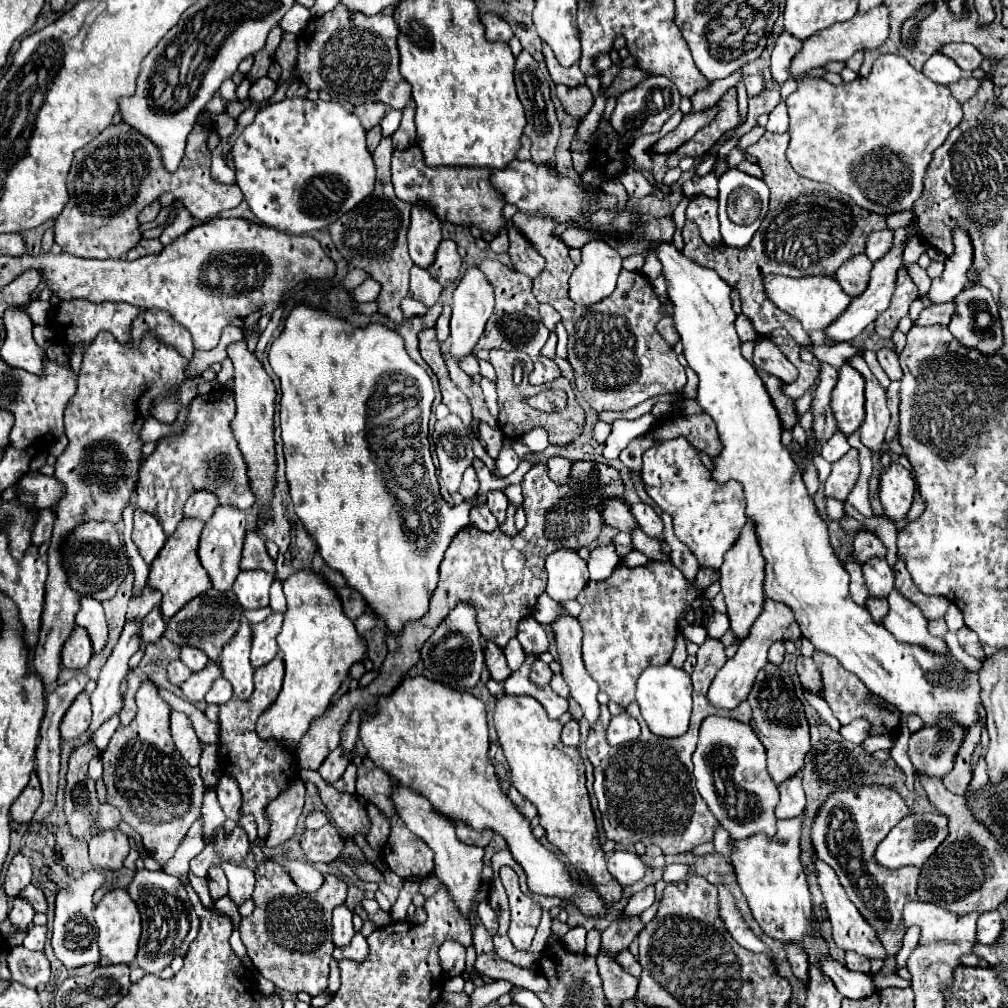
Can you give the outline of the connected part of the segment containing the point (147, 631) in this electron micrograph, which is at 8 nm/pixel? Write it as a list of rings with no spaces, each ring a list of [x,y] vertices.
[[[154,606],[154,610],[150,610],[150,614],[142,620],[142,642],[156,642],[158,638],[162,638],[164,634],[164,618],[162,612],[158,612],[158,606]]]

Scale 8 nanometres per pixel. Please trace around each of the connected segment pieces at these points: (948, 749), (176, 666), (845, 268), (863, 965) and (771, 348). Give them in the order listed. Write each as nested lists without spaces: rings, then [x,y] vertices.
[[[924,726],[910,736],[908,756],[914,764],[916,774],[944,778],[954,768],[954,756],[962,746],[964,728],[930,728]]]
[[[174,660],[174,662],[168,666],[168,680],[170,680],[172,684],[176,684],[176,686],[180,686],[182,682],[186,682],[190,674],[192,674],[192,670],[190,670],[186,664],[182,664],[180,660]]]
[[[866,254],[862,256],[854,256],[850,260],[846,260],[846,264],[842,264],[836,272],[836,280],[840,282],[842,290],[848,296],[860,296],[866,290],[866,284],[870,280],[870,270],[872,270],[872,262],[868,260]]]
[[[846,952],[846,966],[856,972],[870,974],[870,962],[866,956],[858,956],[856,952]]]
[[[766,338],[758,340],[756,346],[754,346],[754,364],[758,368],[778,376],[786,384],[794,382],[796,376],[798,376],[794,364],[780,352],[780,348],[770,344],[770,340],[766,340]]]

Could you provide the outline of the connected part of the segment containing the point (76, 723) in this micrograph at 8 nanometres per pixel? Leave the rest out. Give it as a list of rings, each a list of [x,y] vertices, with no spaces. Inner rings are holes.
[[[78,694],[78,698],[72,702],[72,706],[68,708],[68,712],[64,714],[62,722],[60,722],[60,736],[62,740],[74,740],[80,738],[90,724],[90,698],[88,694]]]

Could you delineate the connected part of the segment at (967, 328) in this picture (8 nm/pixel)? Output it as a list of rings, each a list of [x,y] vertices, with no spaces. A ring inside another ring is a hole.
[[[974,284],[974,286],[966,286],[956,298],[954,298],[954,314],[952,320],[948,324],[950,332],[954,334],[954,338],[964,344],[966,348],[978,350],[984,356],[992,356],[996,352],[1000,352],[1002,348],[1002,328],[1000,328],[1000,316],[998,316],[998,304],[996,300],[990,296],[990,290]],[[974,302],[982,302],[986,306],[986,312],[990,314],[990,324],[980,330],[974,324],[974,310],[972,304]]]

